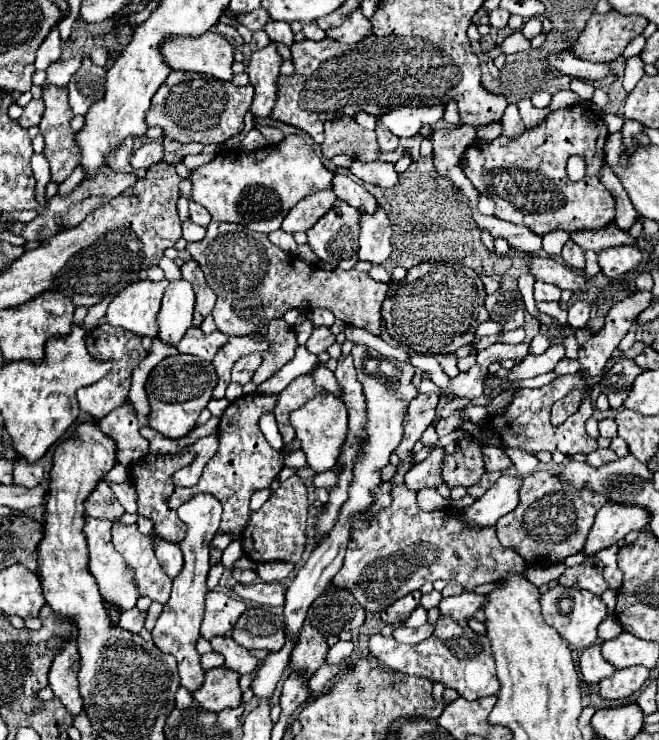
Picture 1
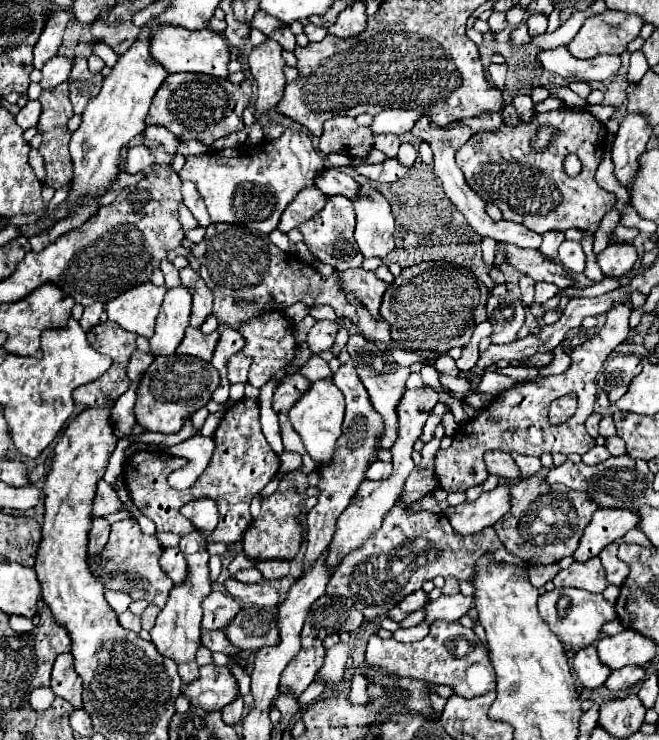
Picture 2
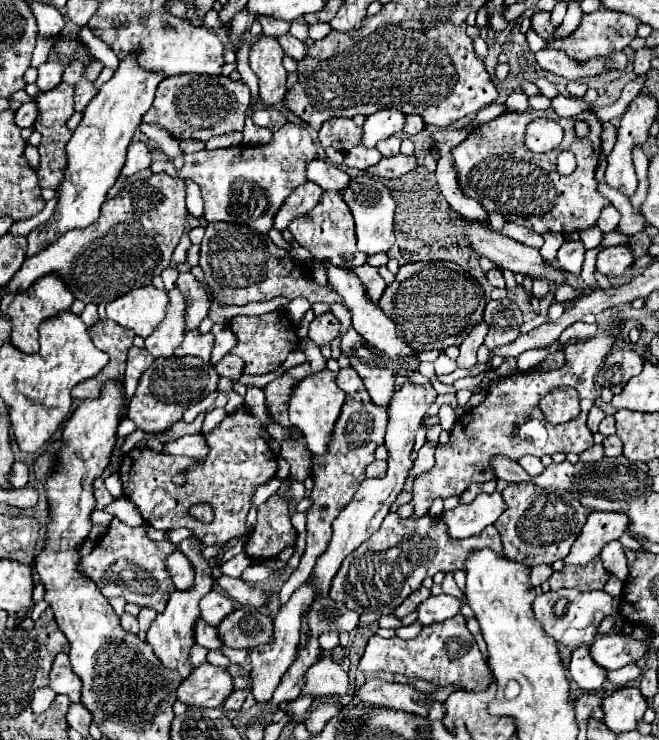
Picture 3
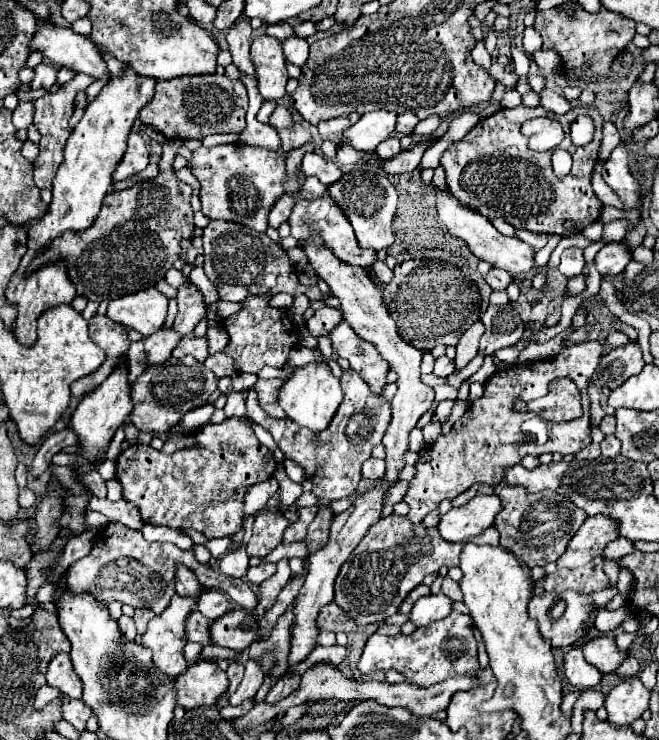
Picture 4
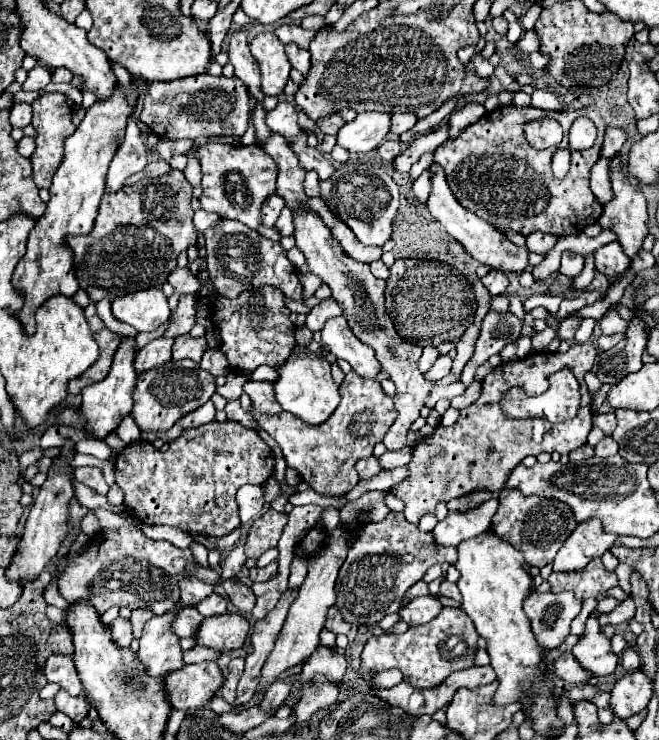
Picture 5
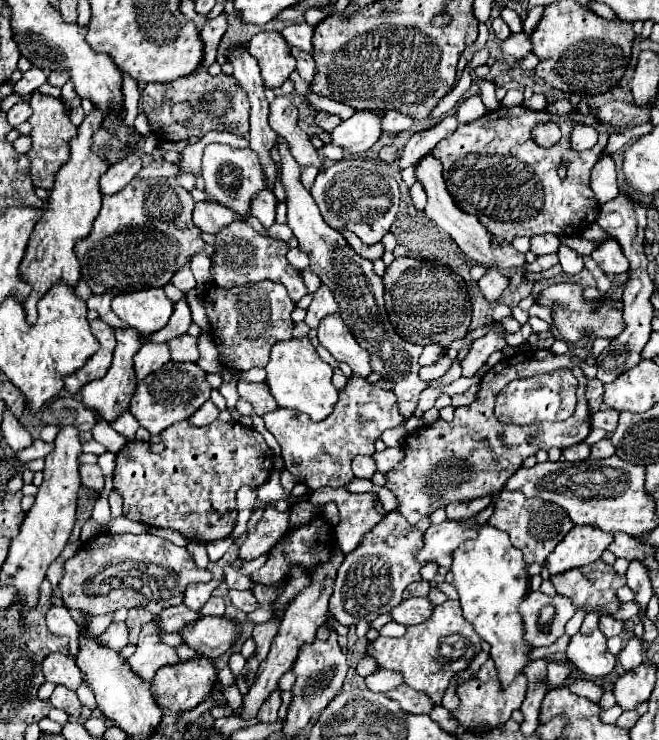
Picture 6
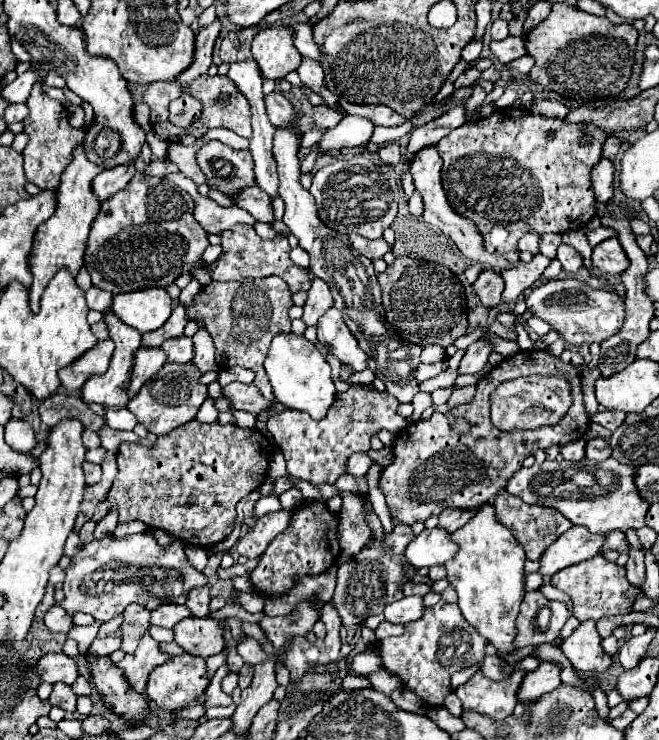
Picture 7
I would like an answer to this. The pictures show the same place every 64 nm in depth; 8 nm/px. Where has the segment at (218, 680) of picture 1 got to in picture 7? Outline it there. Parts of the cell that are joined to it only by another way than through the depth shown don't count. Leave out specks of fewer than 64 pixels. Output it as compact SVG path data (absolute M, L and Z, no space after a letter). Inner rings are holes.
M184 652L154 668L144 694L162 710L174 712L190 704L206 686L206 662Z

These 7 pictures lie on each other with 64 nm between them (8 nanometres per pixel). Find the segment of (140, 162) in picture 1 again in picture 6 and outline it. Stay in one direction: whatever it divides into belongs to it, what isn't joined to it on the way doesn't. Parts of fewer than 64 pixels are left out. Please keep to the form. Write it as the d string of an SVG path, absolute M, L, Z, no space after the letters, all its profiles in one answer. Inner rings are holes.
M124 76L124 86L122 86L122 92L124 92L124 102L126 102L126 124L132 126L134 124L134 118L138 114L138 100L140 100L140 92L138 92L138 84L134 78L130 76ZM136 154L126 156L122 162L116 162L108 168L106 174L100 176L100 192L102 194L116 194L120 192L138 172L140 172L140 158Z

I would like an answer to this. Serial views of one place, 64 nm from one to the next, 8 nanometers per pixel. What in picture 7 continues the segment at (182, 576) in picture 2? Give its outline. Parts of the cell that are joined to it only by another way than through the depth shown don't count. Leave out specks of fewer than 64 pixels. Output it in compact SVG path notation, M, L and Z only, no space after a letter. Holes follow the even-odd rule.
M202 586L202 588L194 588L194 590L190 590L188 600L186 600L186 606L190 608L190 612L192 612L196 618L204 618L204 616L208 616L210 588L208 588L208 586Z

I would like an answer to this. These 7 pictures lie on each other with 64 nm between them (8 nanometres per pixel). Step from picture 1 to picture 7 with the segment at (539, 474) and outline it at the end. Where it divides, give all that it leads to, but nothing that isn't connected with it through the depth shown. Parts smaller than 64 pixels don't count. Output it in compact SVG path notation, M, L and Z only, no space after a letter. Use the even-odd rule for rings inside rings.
M502 492L494 498L494 508L496 508L496 514L498 514L498 520L514 534L514 538L518 540L518 544L524 548L526 556L530 560L538 560L540 554L560 536L564 534L568 528L572 528L572 524L568 522L568 518L564 518L560 512L552 510L552 508L544 508L544 506L530 506L530 504L524 504L520 498L508 494L508 492Z

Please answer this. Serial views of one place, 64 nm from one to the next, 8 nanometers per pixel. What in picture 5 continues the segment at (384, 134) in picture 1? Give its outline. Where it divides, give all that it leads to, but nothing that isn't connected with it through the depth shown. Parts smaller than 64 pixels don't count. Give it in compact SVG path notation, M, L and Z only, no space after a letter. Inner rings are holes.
M386 140L382 146L378 146L378 154L382 160L392 162L400 154L400 144L396 140Z

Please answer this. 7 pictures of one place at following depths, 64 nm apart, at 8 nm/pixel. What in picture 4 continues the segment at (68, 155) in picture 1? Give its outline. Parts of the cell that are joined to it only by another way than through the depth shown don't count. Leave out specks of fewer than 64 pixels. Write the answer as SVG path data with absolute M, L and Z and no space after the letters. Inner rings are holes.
M76 74L69 82L60 86L58 92L54 94L46 94L38 100L34 100L34 126L38 128L38 132L42 134L40 140L40 154L34 160L34 184L40 188L52 188L52 180L56 176L56 170L64 158L64 144L68 140L68 136L72 134L72 128L68 124L72 112L74 112L74 96L78 92L85 91L88 84L92 84L94 80L88 78L86 74Z

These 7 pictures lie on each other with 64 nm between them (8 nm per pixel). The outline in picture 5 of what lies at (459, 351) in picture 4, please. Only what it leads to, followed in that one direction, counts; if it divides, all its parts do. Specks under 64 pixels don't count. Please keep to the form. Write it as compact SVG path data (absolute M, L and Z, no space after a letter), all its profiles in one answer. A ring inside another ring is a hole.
M470 326L462 338L456 342L456 358L454 358L454 364L452 364L452 374L460 374L464 364L470 360L472 352L474 352L474 344L476 344L476 338L480 334L480 328L478 326Z

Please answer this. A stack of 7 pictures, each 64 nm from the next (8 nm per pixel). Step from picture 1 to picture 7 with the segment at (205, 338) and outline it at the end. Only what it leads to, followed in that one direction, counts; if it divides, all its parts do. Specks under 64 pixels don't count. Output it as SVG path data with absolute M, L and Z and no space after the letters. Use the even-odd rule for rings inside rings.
M186 336L180 338L172 338L166 340L162 346L162 352L166 354L168 362L178 362L178 364L186 364L194 358L194 348L192 348L192 340Z

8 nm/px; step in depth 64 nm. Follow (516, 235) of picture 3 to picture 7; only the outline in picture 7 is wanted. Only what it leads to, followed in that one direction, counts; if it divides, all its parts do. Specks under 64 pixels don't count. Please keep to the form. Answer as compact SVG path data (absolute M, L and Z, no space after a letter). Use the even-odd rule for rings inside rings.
M544 234L540 240L540 254L556 258L556 248L560 246L560 234Z

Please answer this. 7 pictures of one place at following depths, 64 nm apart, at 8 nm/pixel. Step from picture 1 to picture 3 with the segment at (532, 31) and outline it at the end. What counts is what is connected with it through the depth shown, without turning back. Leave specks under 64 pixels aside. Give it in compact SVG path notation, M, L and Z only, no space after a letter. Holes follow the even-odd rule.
M600 8L598 12L592 14L582 14L582 22L580 26L566 38L556 38L556 30L558 26L552 24L550 20L550 12L536 12L532 16L532 28L536 30L538 36L542 36L544 40L548 40L548 48L558 48L562 52L566 52L572 60L576 62L588 62L592 58L606 58L612 52L620 52L624 50L632 38L636 36L636 28L638 28L638 20L630 14L622 14L622 12L612 12L606 8Z

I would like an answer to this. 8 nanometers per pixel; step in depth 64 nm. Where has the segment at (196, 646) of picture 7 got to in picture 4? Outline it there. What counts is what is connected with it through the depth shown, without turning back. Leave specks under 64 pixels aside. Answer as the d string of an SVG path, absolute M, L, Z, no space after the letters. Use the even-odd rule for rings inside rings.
M230 610L210 624L210 640L216 646L236 652L248 648L258 638L258 622L242 610Z

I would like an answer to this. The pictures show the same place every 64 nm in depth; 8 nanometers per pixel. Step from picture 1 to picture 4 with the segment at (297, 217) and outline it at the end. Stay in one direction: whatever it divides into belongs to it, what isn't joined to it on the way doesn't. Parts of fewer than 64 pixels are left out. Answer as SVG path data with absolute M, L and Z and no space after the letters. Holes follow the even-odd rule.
M306 178L300 194L306 198L306 200L314 200L314 198L320 198L322 194L326 192L326 186L322 186L322 182L318 182L316 178ZM282 194L282 198L278 198L278 202L274 202L274 206L270 208L270 214L268 214L268 226L278 228L282 222L286 222L288 216L290 216L292 206L294 206L294 198L288 196L288 194Z

